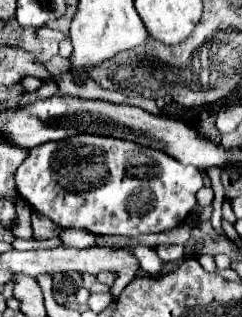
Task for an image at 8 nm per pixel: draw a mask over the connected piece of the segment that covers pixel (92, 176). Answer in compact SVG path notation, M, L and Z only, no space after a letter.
M80 134L60 142L40 144L30 150L30 156L16 172L16 188L34 210L62 228L82 228L92 234L136 236L176 228L196 206L196 194L202 186L204 174L194 166L184 166L160 150L96 134Z

